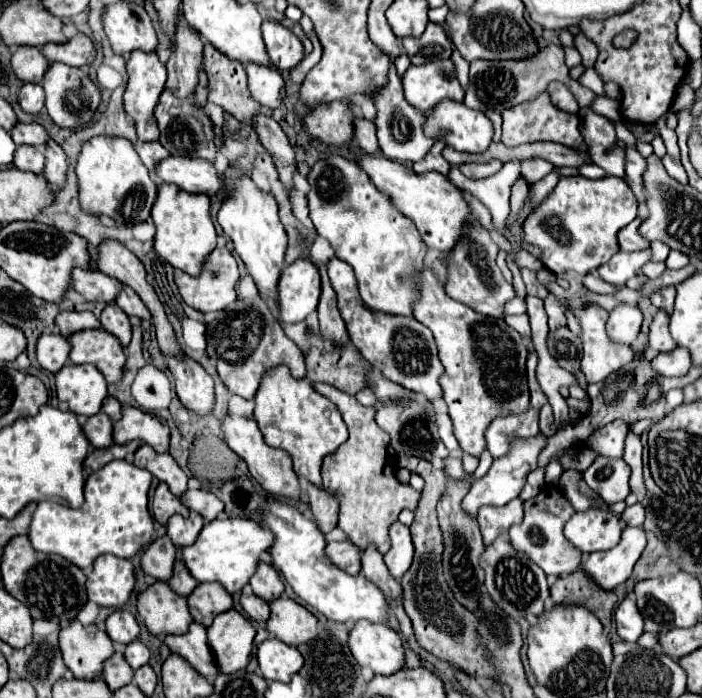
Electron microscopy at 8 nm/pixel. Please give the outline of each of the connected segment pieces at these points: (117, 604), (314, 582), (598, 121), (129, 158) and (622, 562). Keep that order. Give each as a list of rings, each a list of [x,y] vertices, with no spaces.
[[[100,555],[94,561],[86,581],[88,599],[100,607],[120,609],[128,601],[134,587],[134,565],[128,559]]]
[[[268,501],[262,509],[262,515],[264,525],[276,535],[276,541],[270,547],[274,565],[306,605],[320,611],[326,619],[338,623],[358,623],[360,619],[366,619],[370,623],[386,623],[388,603],[384,599],[384,593],[380,593],[376,585],[364,579],[364,575],[352,577],[326,557],[326,539],[312,519],[280,501]]]
[[[580,109],[580,117],[580,133],[588,143],[588,155],[592,161],[608,175],[624,178],[626,149],[618,145],[612,121],[592,109]]]
[[[96,137],[84,143],[76,165],[76,175],[80,185],[80,205],[84,211],[92,215],[108,215],[118,225],[134,225],[150,217],[150,209],[156,201],[156,185],[128,139]]]
[[[626,527],[622,531],[622,541],[600,553],[590,553],[590,557],[582,563],[582,569],[606,591],[624,583],[638,557],[646,547],[646,533],[642,527]]]

